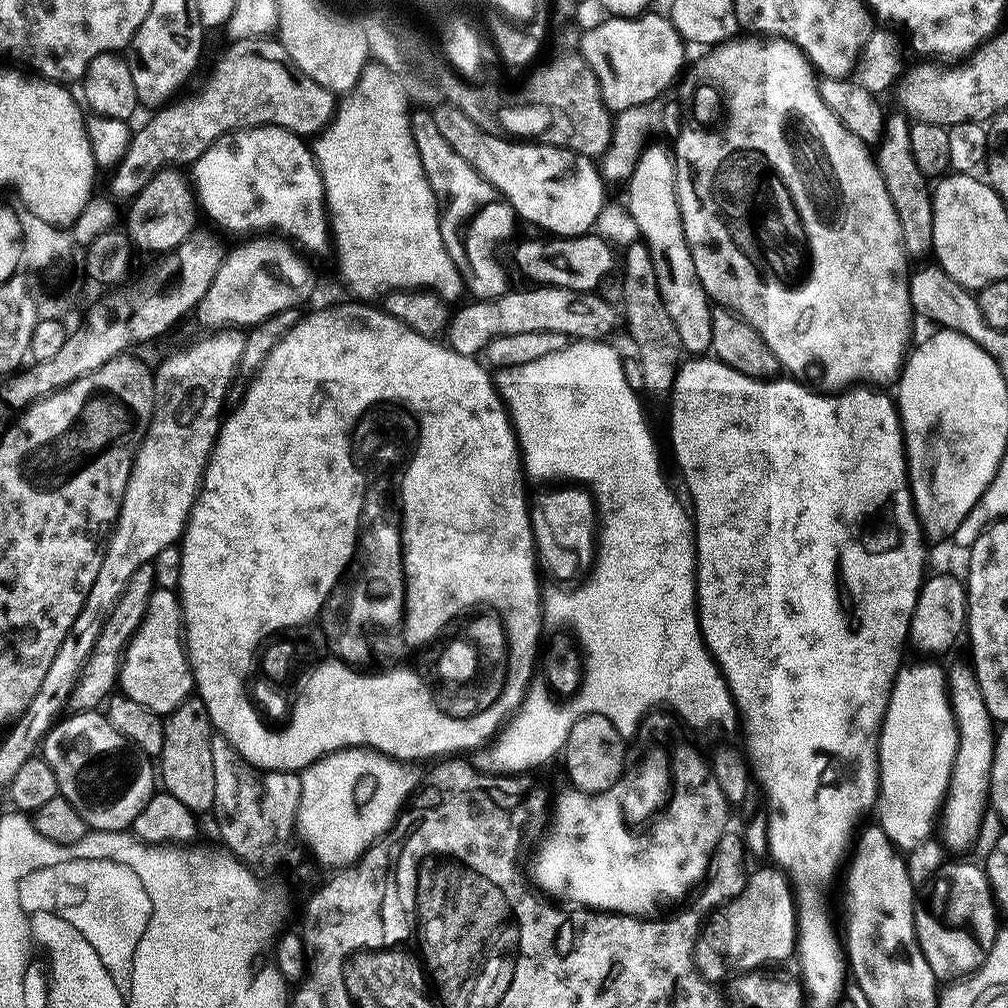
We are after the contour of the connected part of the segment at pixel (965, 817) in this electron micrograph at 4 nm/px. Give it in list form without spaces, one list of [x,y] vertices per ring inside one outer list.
[[[971,663],[956,664],[946,672],[948,704],[956,719],[956,732],[960,737],[956,743],[956,753],[952,763],[952,773],[948,779],[948,790],[944,793],[942,807],[938,812],[938,836],[952,852],[964,852],[980,836],[984,824],[984,808],[989,807],[990,774],[992,759],[996,749],[997,733],[992,732],[994,721],[982,702],[982,686],[978,686],[976,671]]]

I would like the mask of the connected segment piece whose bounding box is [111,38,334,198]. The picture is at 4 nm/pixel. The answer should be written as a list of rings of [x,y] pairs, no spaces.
[[[279,39],[237,40],[227,46],[217,58],[208,81],[189,100],[177,99],[163,105],[149,115],[152,117],[140,129],[133,131],[123,159],[111,173],[113,197],[137,196],[160,169],[177,165],[178,160],[194,162],[227,132],[242,128],[285,128],[306,138],[331,117],[333,93],[297,70]]]

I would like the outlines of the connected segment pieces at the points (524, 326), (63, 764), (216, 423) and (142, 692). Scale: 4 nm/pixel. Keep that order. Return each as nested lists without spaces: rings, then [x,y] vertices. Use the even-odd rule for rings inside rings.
[[[527,286],[528,288],[520,288],[509,290],[497,296],[494,300],[473,299],[473,304],[468,304],[465,308],[455,309],[454,319],[450,324],[450,333],[452,332],[452,340],[450,339],[450,347],[458,354],[463,356],[479,357],[481,353],[487,349],[493,340],[499,338],[514,338],[518,334],[531,334],[534,330],[542,330],[543,332],[553,332],[554,334],[562,334],[569,338],[577,340],[598,340],[607,337],[607,332],[615,326],[616,320],[618,324],[618,314],[612,310],[612,304],[602,297],[596,296],[595,291],[590,292],[572,292],[568,288],[554,288],[551,286]]]
[[[103,711],[78,712],[64,717],[64,721],[61,719],[53,724],[42,741],[42,755],[58,778],[59,795],[71,802],[89,829],[97,832],[125,831],[157,791],[157,769],[148,765],[151,763],[140,748],[115,728]]]
[[[220,326],[215,330],[209,331],[208,336],[204,336],[201,340],[193,342],[189,348],[184,348],[181,352],[176,352],[173,356],[168,356],[157,367],[154,372],[156,382],[156,401],[154,402],[154,410],[152,411],[152,420],[148,424],[148,432],[144,436],[144,441],[140,444],[140,449],[136,451],[136,460],[132,464],[132,473],[128,479],[126,486],[126,494],[122,498],[122,506],[120,507],[120,517],[115,522],[112,529],[112,539],[108,542],[108,549],[104,551],[104,561],[102,567],[98,569],[98,578],[94,578],[94,586],[90,588],[90,594],[86,596],[84,603],[85,615],[94,614],[98,620],[106,621],[110,618],[110,614],[114,610],[114,606],[118,606],[118,598],[122,594],[122,590],[126,590],[126,582],[130,582],[130,578],[134,574],[134,570],[138,570],[138,566],[155,561],[160,552],[168,547],[175,545],[177,541],[183,537],[185,527],[188,522],[188,515],[192,513],[192,504],[196,501],[196,494],[202,487],[204,478],[204,468],[208,465],[208,457],[212,454],[212,447],[216,445],[216,436],[220,433],[222,423],[222,412],[220,416],[220,407],[224,404],[224,395],[228,392],[228,383],[232,380],[232,375],[237,375],[240,367],[240,359],[242,358],[242,350],[244,349],[245,333],[236,326]]]
[[[159,586],[152,589],[146,614],[128,641],[120,661],[118,688],[134,702],[159,714],[172,712],[193,695],[192,666],[188,663],[186,644],[182,639],[180,598],[173,589]]]

